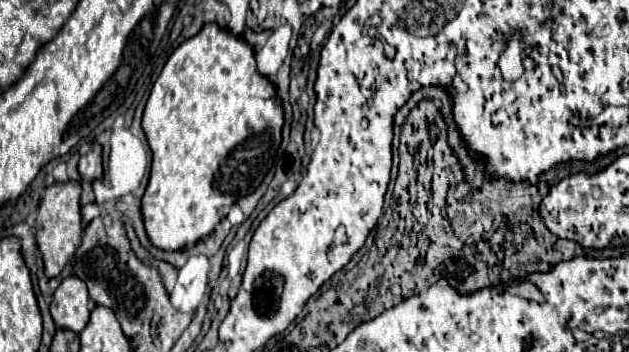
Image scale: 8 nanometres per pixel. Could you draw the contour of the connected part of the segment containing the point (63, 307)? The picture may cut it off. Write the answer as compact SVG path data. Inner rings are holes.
M67 277L53 293L49 305L51 317L57 329L69 329L81 333L89 321L89 293L81 279Z

